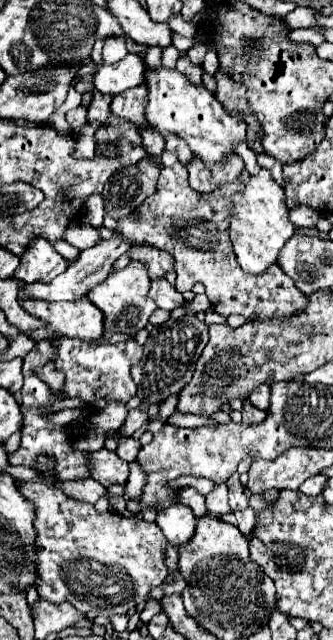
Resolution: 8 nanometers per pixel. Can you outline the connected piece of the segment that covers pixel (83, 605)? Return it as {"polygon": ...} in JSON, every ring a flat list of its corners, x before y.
{"polygon":[[27,481,19,485,21,493,35,503,37,507,37,569,39,569,39,583,37,593,41,599,49,603,71,603,81,613,97,613,101,617,123,615,127,613,133,603,141,603,149,597,153,587,159,587,167,577,165,565,165,551,167,551,167,537,155,523,147,523,141,519,127,519,117,513,97,513,91,503,75,501,55,485,43,481]]}

